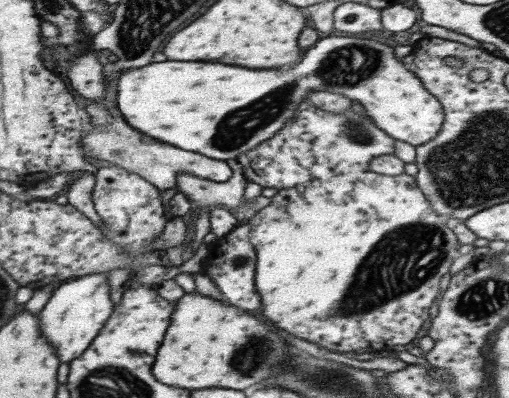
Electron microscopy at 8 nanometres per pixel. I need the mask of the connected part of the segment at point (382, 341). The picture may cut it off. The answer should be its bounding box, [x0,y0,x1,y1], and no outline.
[248,172,460,354]

